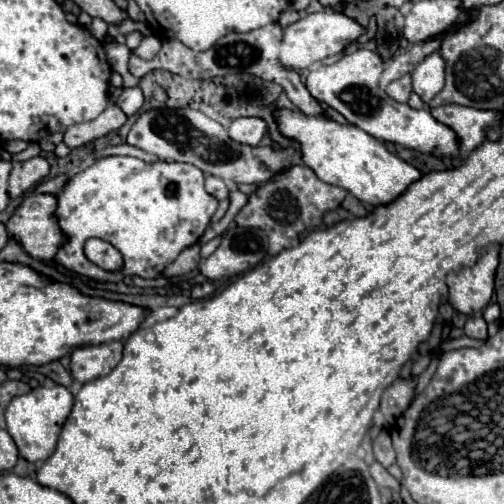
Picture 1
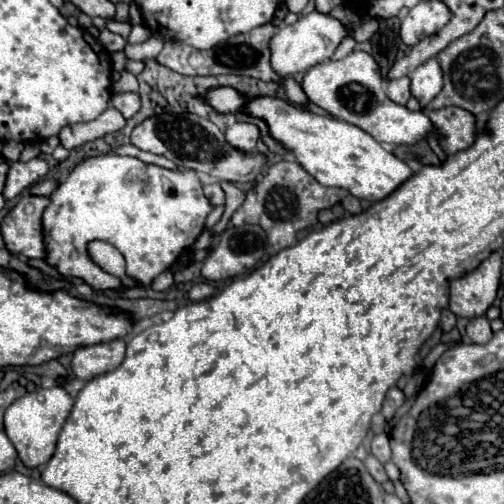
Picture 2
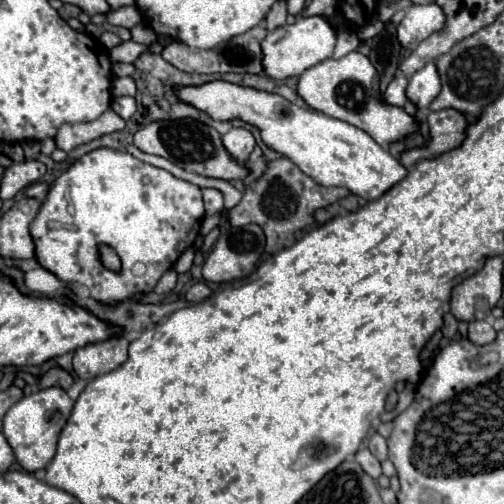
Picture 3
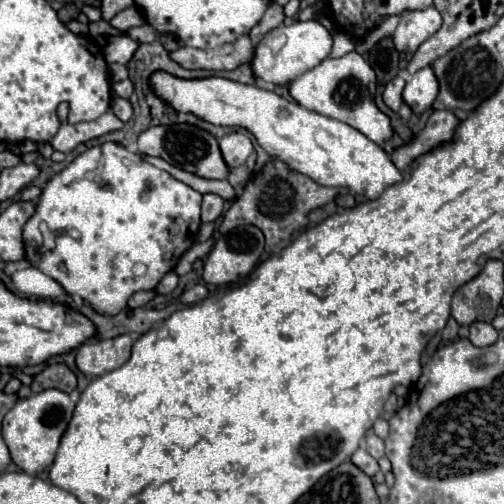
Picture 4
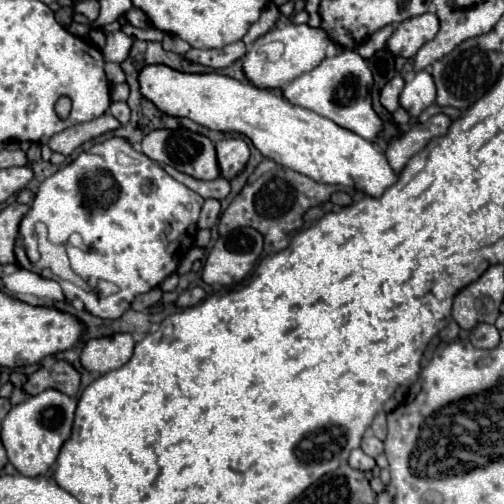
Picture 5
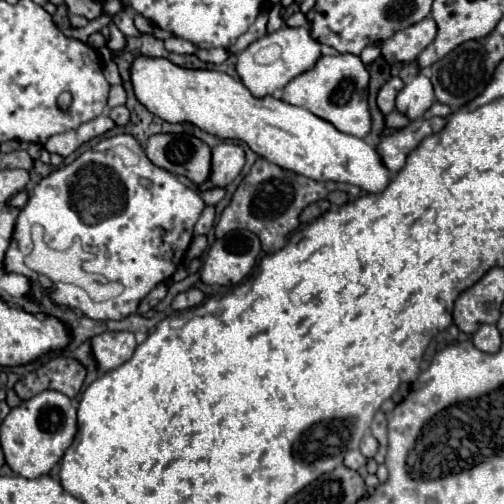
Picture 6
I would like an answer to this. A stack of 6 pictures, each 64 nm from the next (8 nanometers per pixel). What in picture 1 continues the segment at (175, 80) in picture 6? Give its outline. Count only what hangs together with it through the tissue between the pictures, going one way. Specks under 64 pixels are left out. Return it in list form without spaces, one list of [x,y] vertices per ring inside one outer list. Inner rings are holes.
[[[278,108],[272,116],[282,136],[300,142],[304,166],[308,166],[322,182],[340,186],[370,206],[392,202],[408,188],[408,184],[420,178],[420,170],[394,156],[380,140],[352,124],[340,124],[324,116],[306,116],[300,110],[288,108]]]

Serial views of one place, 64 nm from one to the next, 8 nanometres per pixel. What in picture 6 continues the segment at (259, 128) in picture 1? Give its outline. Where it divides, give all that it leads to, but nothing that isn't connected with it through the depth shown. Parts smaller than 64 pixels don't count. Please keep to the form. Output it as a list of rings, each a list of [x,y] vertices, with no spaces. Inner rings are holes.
[[[222,142],[212,148],[212,172],[204,184],[198,186],[200,192],[212,190],[212,188],[224,188],[228,186],[242,170],[244,166],[244,150],[236,144]]]

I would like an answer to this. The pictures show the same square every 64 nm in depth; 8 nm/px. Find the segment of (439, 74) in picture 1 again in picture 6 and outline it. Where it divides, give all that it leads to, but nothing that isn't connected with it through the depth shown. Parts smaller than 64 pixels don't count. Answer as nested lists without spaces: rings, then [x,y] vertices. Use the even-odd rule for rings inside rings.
[[[418,74],[410,84],[406,84],[396,96],[396,110],[404,114],[408,120],[422,118],[424,112],[434,102],[434,90],[426,76]]]

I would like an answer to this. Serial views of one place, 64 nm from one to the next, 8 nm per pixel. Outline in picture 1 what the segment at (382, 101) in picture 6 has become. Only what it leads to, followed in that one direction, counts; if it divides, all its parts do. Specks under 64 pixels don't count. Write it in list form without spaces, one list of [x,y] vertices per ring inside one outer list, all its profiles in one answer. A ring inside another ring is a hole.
[[[406,74],[406,76],[390,82],[390,84],[386,86],[386,92],[388,92],[388,96],[394,98],[396,102],[408,102],[408,96],[410,96],[410,92],[412,92],[410,76]]]

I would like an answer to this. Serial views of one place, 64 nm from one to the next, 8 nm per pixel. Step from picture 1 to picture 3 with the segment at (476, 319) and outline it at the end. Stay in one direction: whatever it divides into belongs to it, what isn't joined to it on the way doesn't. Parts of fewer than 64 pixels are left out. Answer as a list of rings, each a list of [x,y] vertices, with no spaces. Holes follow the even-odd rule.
[[[474,320],[468,326],[468,338],[474,344],[490,344],[496,338],[496,330],[486,320]]]

